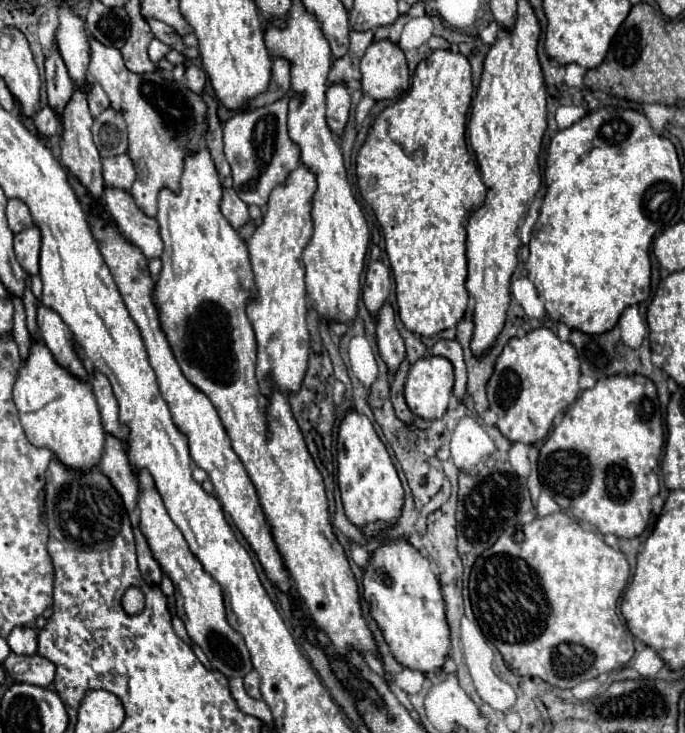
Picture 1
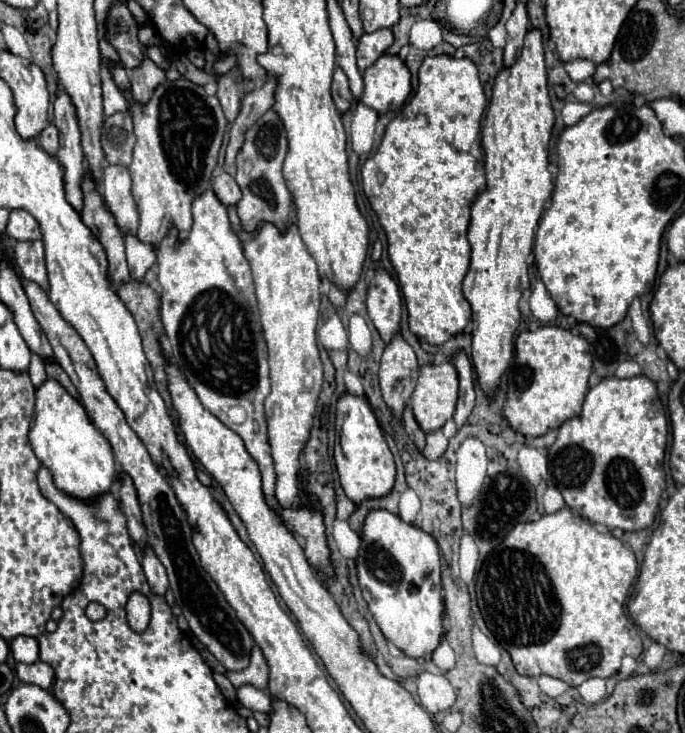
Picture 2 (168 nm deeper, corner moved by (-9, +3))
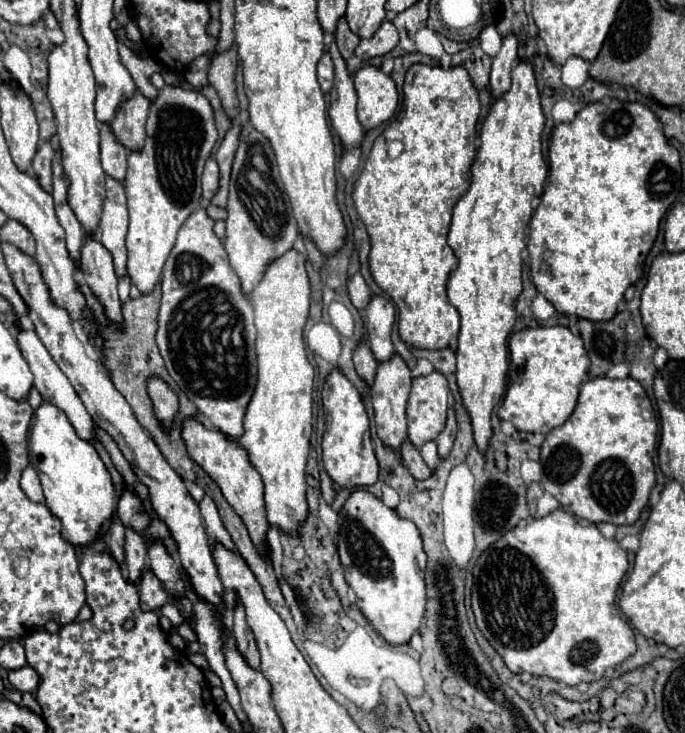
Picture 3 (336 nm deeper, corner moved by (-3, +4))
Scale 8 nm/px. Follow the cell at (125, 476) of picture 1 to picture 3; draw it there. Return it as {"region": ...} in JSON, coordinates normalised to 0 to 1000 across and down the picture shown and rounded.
{"region":[[[193,722],[184,724],[184,771],[187,771],[187,782],[190,782],[190,795],[204,793],[210,776],[213,776],[213,741],[210,735],[196,727]]]}

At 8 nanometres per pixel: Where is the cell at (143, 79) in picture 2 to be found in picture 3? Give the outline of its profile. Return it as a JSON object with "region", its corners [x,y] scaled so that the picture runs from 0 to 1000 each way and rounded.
{"region":[[[199,127],[193,135],[187,135],[166,165],[161,168],[161,176],[175,198],[181,198],[187,206],[204,206],[213,190],[213,157],[216,157],[219,138]]]}

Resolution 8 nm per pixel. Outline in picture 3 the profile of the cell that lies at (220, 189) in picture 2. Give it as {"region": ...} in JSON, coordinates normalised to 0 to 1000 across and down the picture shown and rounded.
{"region":[[[307,214],[298,228],[298,236],[295,236],[295,269],[309,271],[315,266],[315,261],[318,261],[318,225]]]}

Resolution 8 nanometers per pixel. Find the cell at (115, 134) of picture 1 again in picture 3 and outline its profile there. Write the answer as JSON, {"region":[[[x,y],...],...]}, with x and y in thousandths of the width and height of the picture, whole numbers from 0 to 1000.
{"region":[[[149,171],[146,179],[146,206],[149,206],[149,228],[152,236],[169,247],[181,247],[184,239],[184,217],[187,217],[187,206],[166,190],[161,171]]]}

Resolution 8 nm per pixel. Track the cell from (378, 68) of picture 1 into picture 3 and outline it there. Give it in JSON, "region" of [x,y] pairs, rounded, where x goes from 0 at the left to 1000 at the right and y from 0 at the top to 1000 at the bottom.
{"region":[[[534,89],[517,102],[523,130],[523,165],[531,179],[564,168],[581,146],[581,124],[569,102]]]}

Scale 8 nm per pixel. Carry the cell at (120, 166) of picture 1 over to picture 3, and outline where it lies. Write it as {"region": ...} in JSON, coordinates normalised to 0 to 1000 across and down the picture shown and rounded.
{"region":[[[155,244],[155,274],[146,296],[146,332],[164,345],[169,378],[184,378],[184,318],[187,318],[187,285],[178,250]]]}

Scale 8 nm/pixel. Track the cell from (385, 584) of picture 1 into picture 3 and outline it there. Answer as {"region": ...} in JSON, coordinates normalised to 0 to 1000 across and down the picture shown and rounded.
{"region":[[[520,667],[493,697],[493,757],[496,768],[502,771],[505,795],[514,801],[520,812],[520,825],[540,847],[540,853],[572,880],[596,877],[599,869],[613,858],[613,844],[622,828],[622,798],[619,798],[619,779],[622,779],[622,754],[616,749],[616,735],[610,719],[578,703],[575,694],[566,694],[552,678],[546,678],[534,667]]]}

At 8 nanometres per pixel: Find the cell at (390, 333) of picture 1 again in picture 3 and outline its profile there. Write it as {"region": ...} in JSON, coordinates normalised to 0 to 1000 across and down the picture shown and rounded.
{"region":[[[575,484],[569,492],[552,495],[549,517],[546,517],[546,525],[540,528],[552,596],[561,607],[572,610],[578,618],[584,615],[587,604],[596,602],[596,593],[593,593],[593,544],[599,536],[599,523],[601,523],[599,503],[593,501],[593,495],[581,484]]]}

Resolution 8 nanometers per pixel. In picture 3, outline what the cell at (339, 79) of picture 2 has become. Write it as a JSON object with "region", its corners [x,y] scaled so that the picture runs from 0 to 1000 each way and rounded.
{"region":[[[473,72],[461,89],[461,100],[464,100],[464,113],[470,119],[473,127],[479,127],[485,121],[488,113],[488,91],[485,91],[485,80],[479,72]]]}

